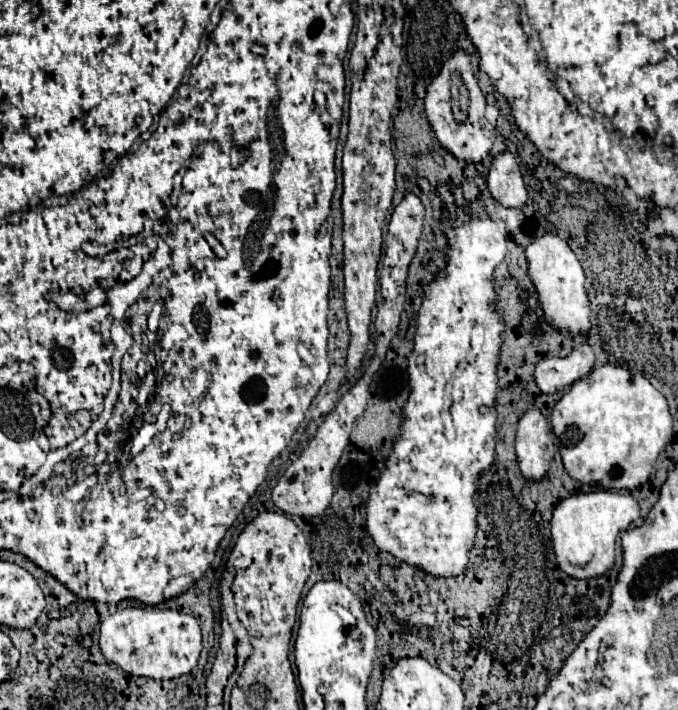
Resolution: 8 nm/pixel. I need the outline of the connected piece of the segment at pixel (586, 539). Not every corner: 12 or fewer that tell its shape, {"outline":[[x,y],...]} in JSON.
{"outline":[[627,492],[565,498],[553,512],[557,566],[579,580],[615,566],[641,518]]}

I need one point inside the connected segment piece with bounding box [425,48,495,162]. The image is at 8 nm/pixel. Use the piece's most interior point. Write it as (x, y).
(471, 139)

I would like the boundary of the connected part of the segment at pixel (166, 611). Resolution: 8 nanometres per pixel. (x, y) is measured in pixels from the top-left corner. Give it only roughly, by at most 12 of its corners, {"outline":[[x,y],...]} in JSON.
{"outline":[[125,608],[101,650],[129,674],[177,678],[197,666],[201,626],[171,608]]}

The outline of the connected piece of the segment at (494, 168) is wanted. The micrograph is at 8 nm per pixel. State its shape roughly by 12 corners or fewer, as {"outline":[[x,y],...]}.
{"outline":[[513,152],[493,156],[487,187],[503,206],[527,202],[527,186]]}

